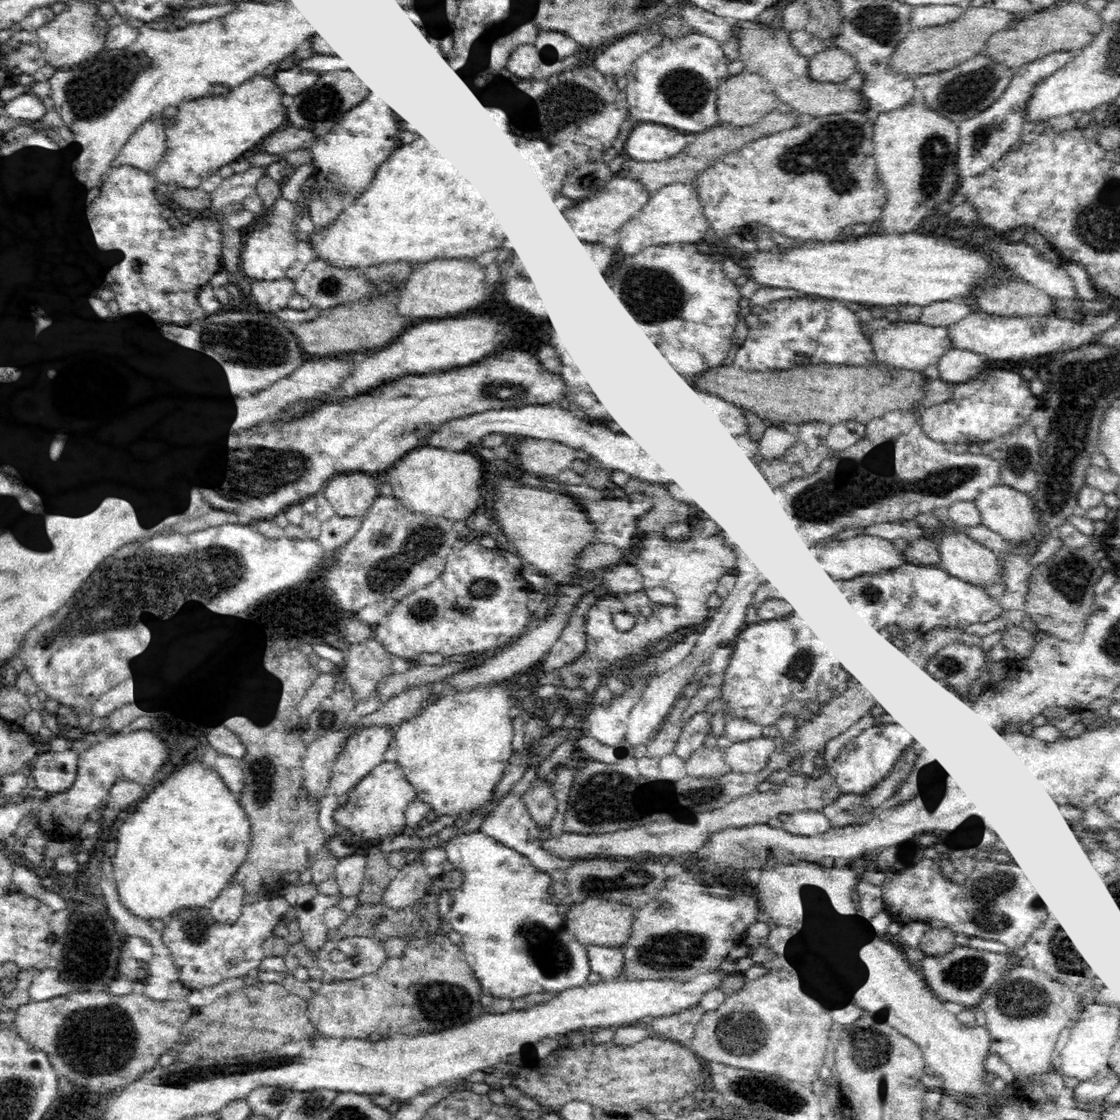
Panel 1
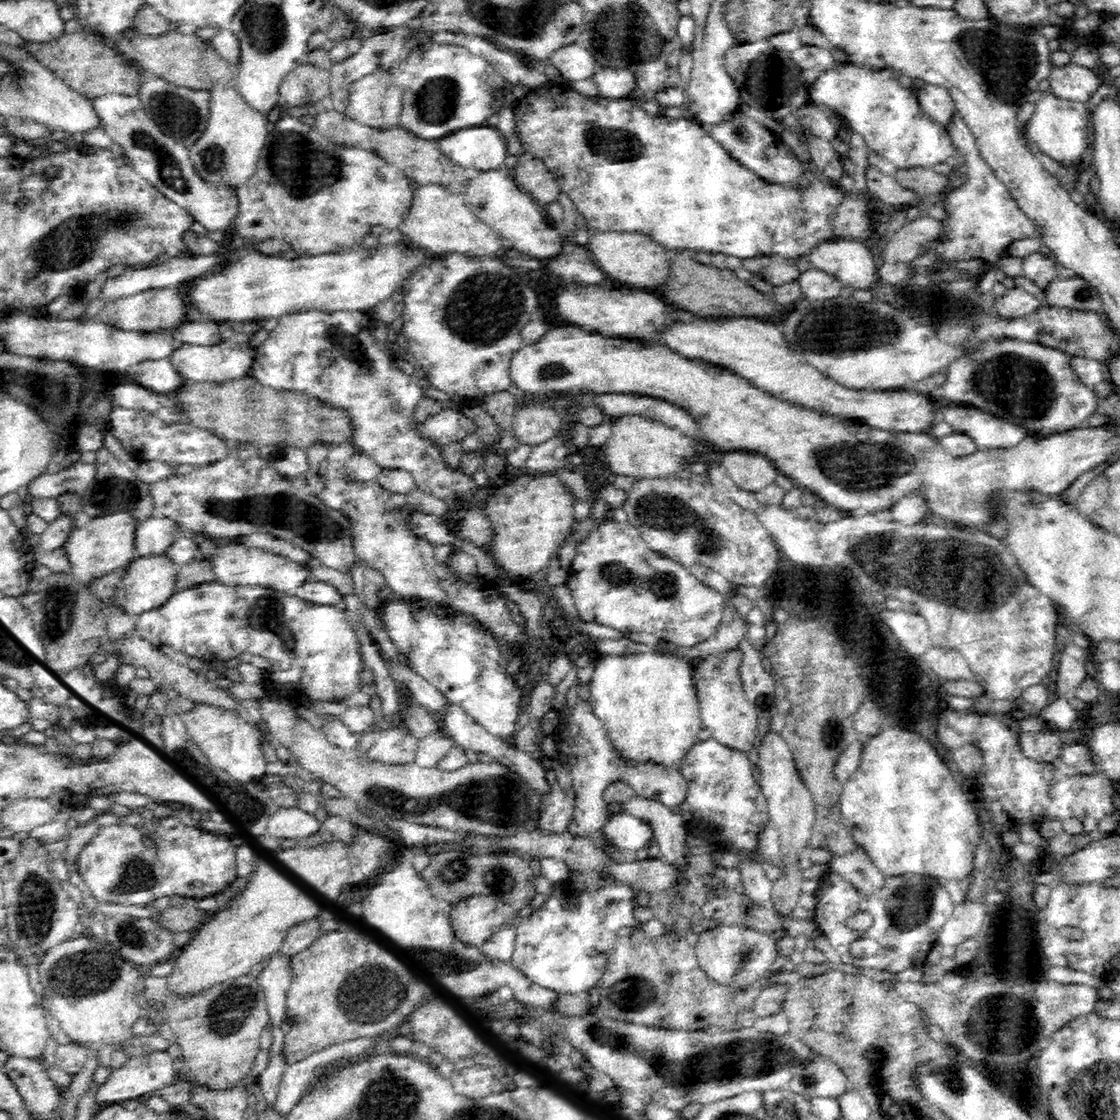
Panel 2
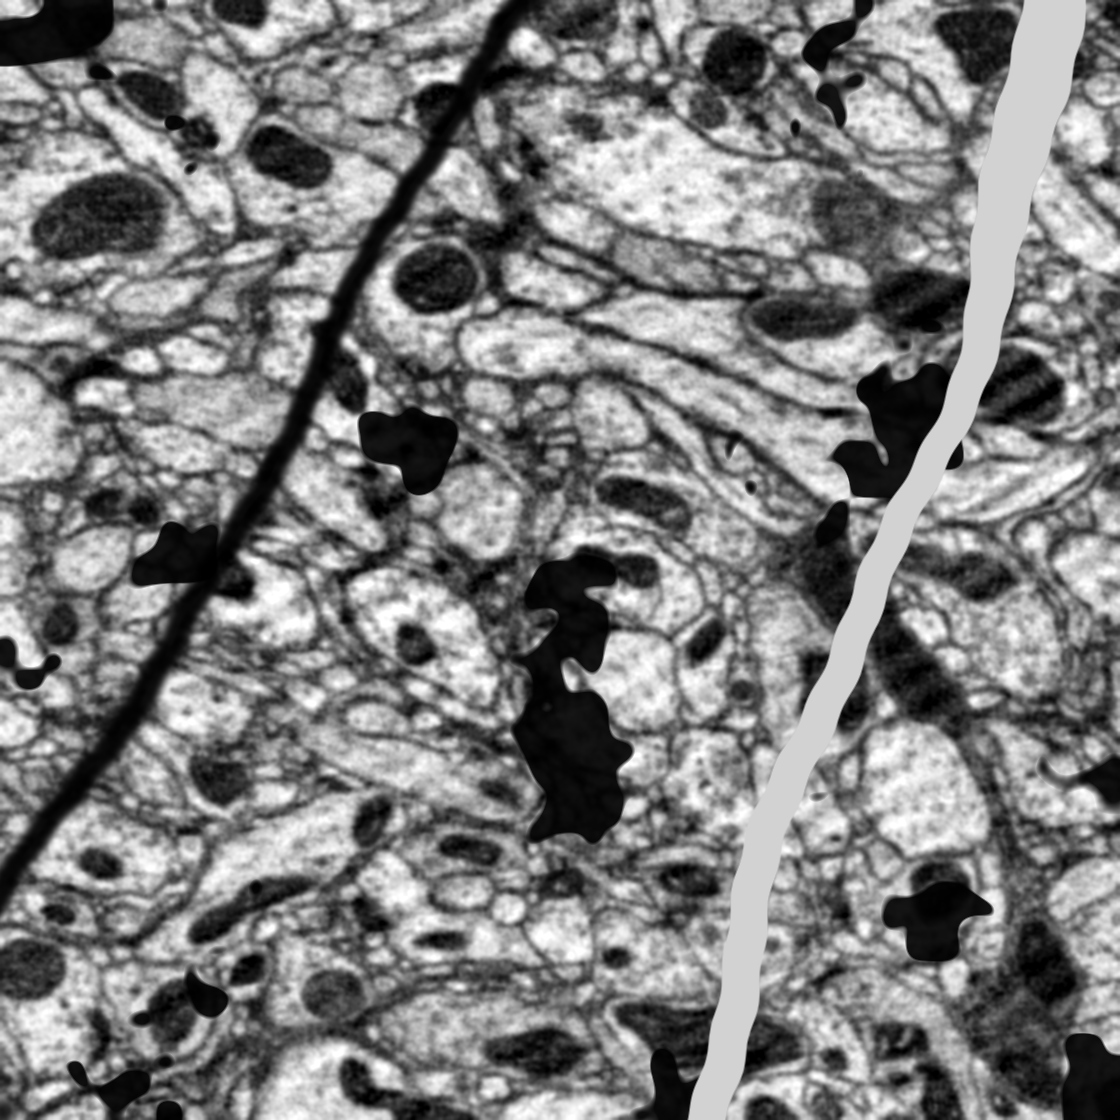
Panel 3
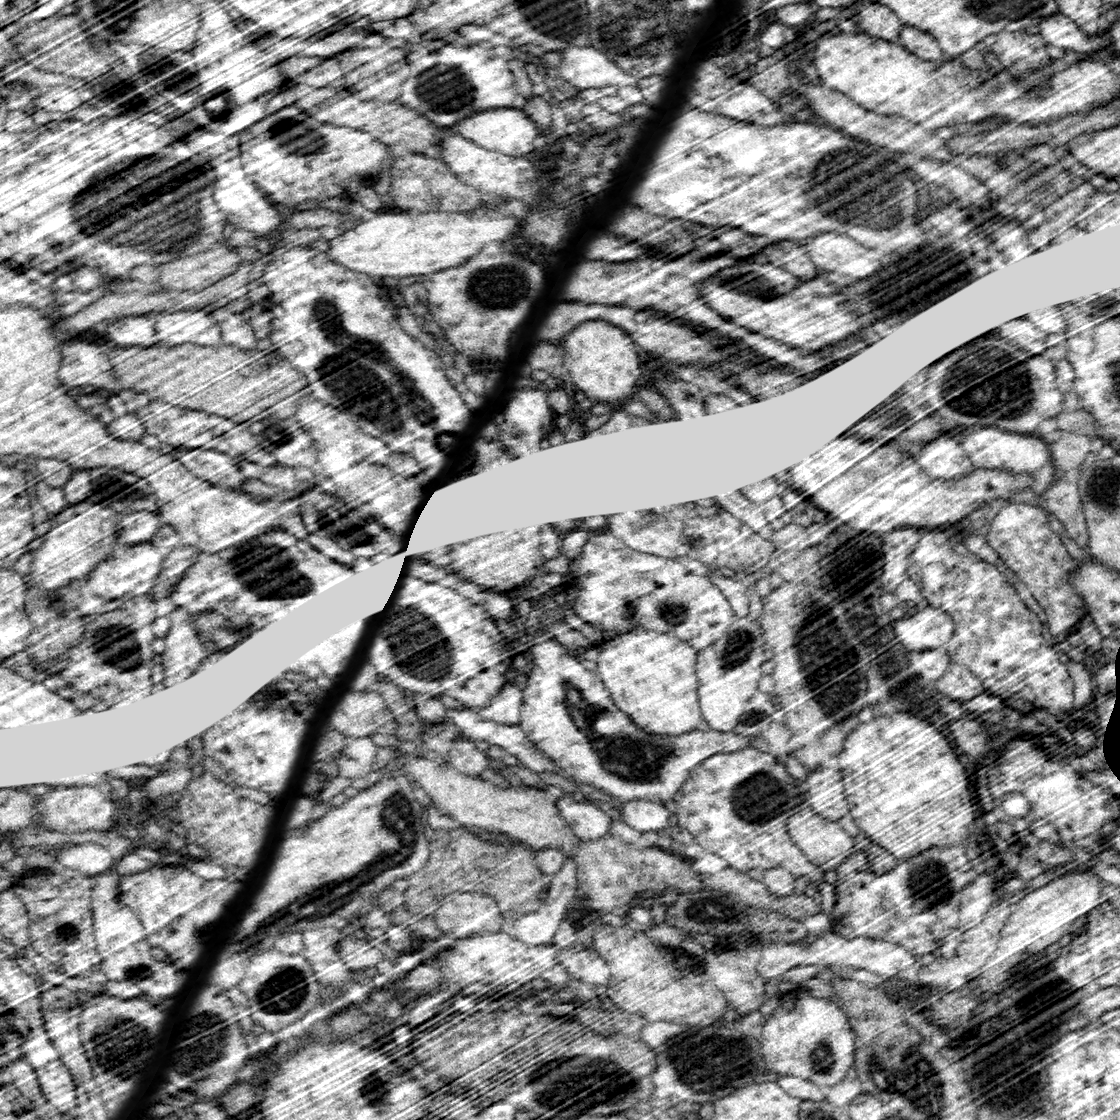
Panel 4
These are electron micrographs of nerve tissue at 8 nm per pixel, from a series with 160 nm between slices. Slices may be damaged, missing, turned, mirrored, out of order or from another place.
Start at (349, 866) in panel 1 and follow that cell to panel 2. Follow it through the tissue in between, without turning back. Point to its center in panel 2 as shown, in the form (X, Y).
(757, 887)

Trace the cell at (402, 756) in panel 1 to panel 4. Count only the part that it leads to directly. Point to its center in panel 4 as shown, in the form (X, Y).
(651, 674)

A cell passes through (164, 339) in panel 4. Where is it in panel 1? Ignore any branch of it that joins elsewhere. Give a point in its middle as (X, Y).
(911, 345)

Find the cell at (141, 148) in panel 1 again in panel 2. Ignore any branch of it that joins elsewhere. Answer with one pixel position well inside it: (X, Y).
(935, 100)

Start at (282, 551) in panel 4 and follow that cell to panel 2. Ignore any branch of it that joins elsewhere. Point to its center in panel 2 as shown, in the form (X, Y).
(312, 646)

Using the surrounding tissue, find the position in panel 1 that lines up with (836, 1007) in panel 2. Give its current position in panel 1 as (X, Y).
(257, 1013)

